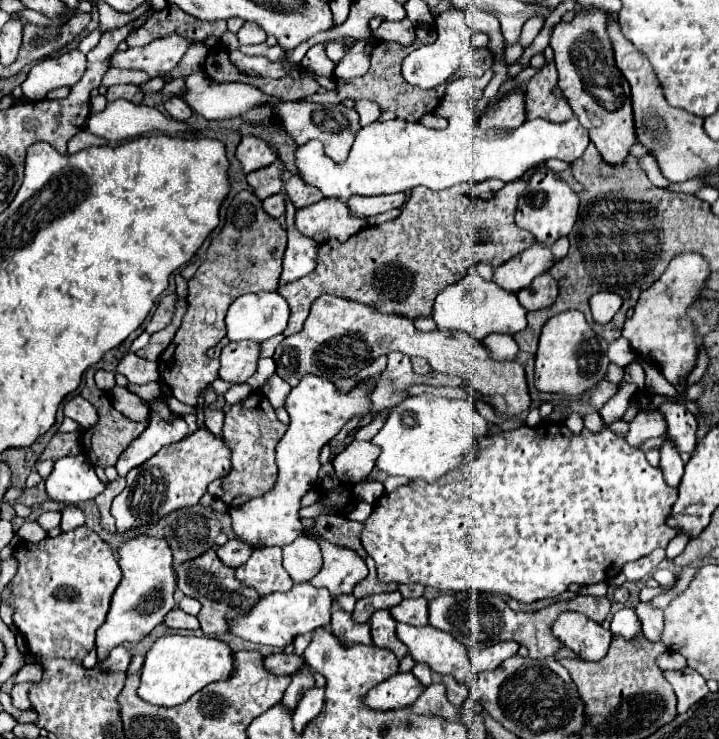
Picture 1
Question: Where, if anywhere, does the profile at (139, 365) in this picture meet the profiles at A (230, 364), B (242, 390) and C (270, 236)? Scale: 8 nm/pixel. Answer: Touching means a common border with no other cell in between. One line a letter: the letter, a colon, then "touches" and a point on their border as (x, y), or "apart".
A: apart
B: apart
C: touches (158, 369)

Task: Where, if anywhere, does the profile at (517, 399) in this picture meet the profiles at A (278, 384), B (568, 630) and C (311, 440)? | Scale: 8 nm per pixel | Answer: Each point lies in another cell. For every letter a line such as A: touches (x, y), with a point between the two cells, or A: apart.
A: touches (283, 380)
B: apart
C: touches (315, 375)

